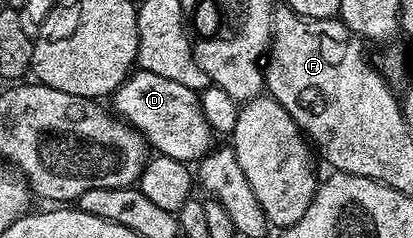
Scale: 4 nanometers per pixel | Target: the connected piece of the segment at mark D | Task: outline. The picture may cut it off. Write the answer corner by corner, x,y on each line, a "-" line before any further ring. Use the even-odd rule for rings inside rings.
136,70
116,89
110,104
116,115
137,128
159,155
199,162
214,147
212,124
200,99
201,93
190,90
190,86
181,86
159,74

